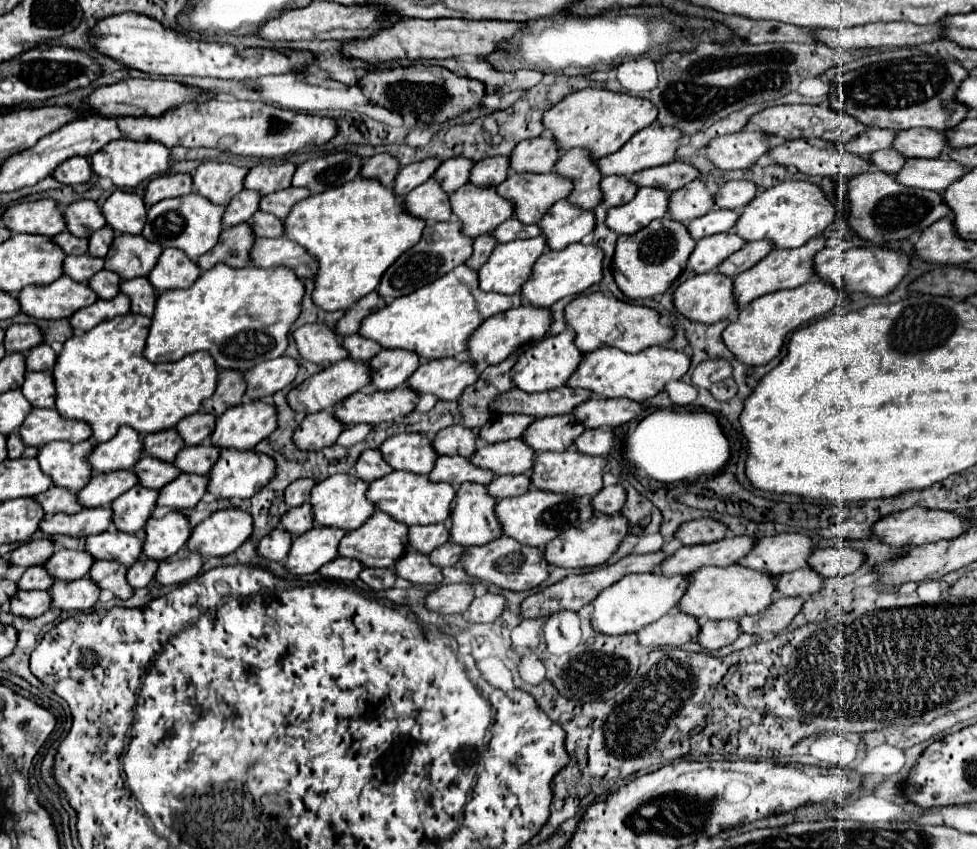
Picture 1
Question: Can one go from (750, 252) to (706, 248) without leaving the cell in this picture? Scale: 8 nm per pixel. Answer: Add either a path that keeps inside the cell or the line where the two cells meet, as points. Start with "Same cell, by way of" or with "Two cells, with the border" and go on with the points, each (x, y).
Two cells, with the border (718, 270), (721, 263), (733, 253), (739, 251), (745, 245), (745, 242)

